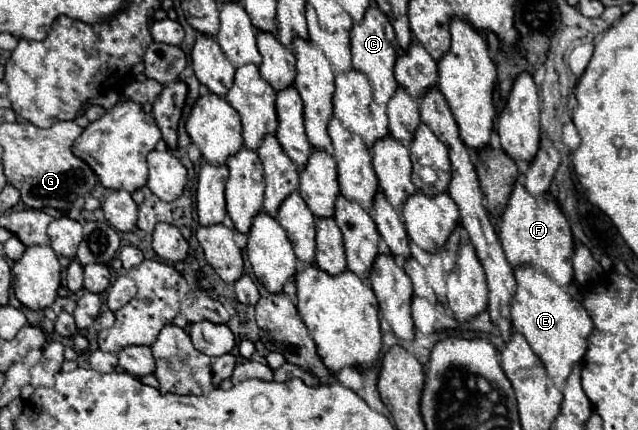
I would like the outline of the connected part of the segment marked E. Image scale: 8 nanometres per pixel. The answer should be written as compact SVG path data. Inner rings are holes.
M517 265L515 267L515 295L511 299L511 325L513 331L525 335L531 349L541 357L549 377L563 389L573 365L577 365L587 349L587 339L593 331L593 321L587 309L565 293L561 287L553 283L543 271L537 271L531 265Z

